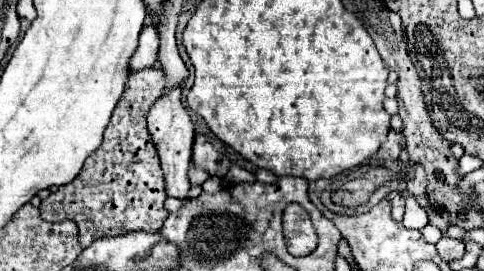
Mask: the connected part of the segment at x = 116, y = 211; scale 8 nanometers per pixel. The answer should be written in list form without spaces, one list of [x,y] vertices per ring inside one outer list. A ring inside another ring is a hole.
[[[145,68],[145,70],[133,70],[131,72],[131,80],[127,82],[127,90],[123,92],[123,96],[119,98],[111,122],[105,130],[103,136],[103,144],[99,146],[99,150],[95,150],[83,164],[79,176],[65,184],[59,186],[55,194],[49,194],[43,204],[41,204],[41,218],[45,218],[47,222],[59,222],[59,220],[73,220],[79,228],[79,244],[83,248],[87,248],[93,240],[97,238],[105,238],[105,236],[121,236],[127,232],[159,232],[165,218],[169,216],[169,212],[165,210],[163,202],[167,198],[165,188],[163,188],[163,174],[159,168],[159,156],[157,156],[157,148],[151,142],[151,136],[147,132],[147,110],[151,108],[151,104],[161,96],[165,88],[165,74],[163,70],[155,70],[155,68]]]

